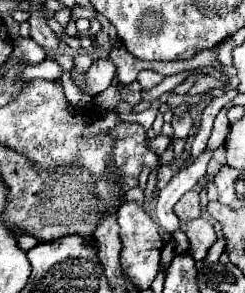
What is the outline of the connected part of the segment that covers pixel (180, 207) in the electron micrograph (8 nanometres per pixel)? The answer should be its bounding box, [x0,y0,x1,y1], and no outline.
[175,185,201,219]

